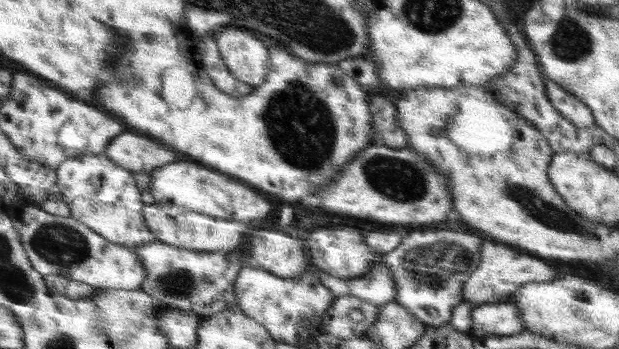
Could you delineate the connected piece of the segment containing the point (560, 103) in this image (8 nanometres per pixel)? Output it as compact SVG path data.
M545 78L549 101L565 119L569 119L577 127L591 127L595 124L593 112L577 96L565 91L554 80Z

